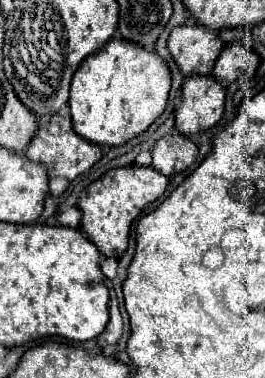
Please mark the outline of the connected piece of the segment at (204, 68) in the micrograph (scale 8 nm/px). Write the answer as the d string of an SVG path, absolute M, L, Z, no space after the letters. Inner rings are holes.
M200 23L178 25L168 37L168 49L174 61L180 65L182 75L210 75L212 67L222 51L224 43L218 31Z

